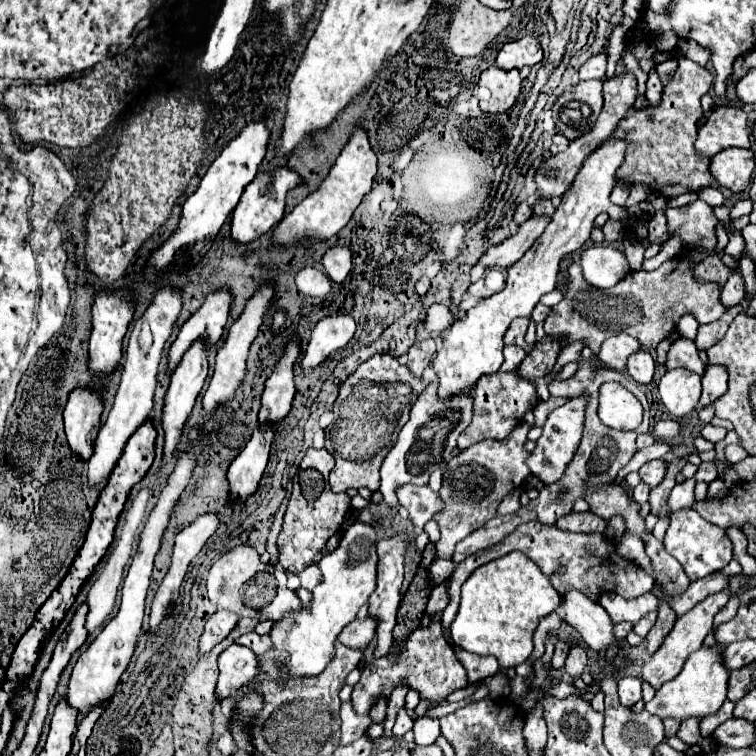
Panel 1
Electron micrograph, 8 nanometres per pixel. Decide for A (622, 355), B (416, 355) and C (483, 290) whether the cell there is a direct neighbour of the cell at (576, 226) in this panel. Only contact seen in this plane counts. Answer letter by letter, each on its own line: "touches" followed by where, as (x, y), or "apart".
A: apart
B: touches (434, 353)
C: touches (502, 288)

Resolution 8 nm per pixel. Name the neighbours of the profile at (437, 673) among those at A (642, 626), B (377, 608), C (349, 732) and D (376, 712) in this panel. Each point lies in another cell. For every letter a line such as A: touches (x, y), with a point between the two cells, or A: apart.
A: apart
B: touches (387, 653)
C: touches (355, 710)
D: touches (376, 702)

